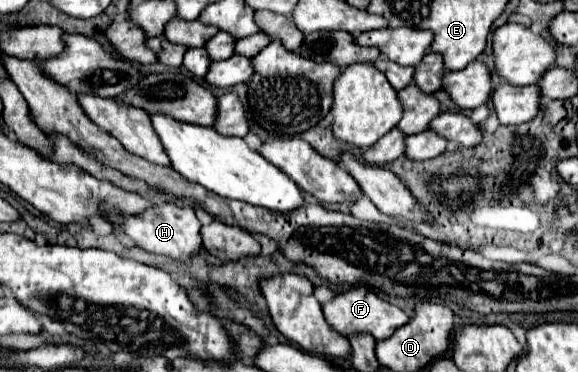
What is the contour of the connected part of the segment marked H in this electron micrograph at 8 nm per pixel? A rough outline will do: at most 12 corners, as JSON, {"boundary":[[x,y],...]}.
{"boundary":[[191,207],[99,213],[141,249],[187,259],[201,247]]}

